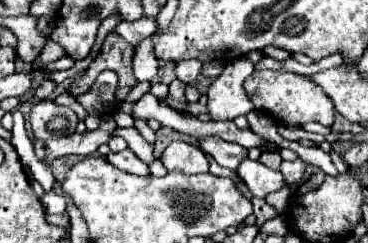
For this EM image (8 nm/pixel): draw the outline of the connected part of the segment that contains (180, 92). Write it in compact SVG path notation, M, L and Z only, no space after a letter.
M174 79L174 81L170 83L168 97L166 97L166 99L160 99L160 103L168 105L168 107L180 111L180 113L188 113L188 103L186 103L186 99L184 99L184 87L186 87L186 85L184 85L182 81Z

